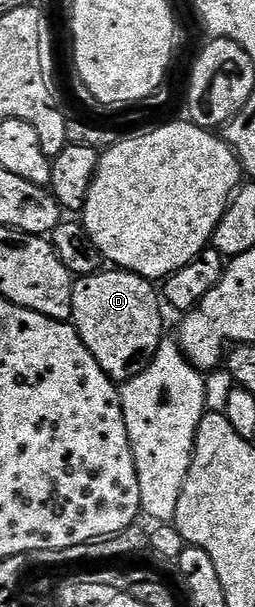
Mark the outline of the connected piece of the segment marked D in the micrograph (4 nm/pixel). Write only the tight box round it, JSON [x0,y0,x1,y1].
[71,267,166,383]

